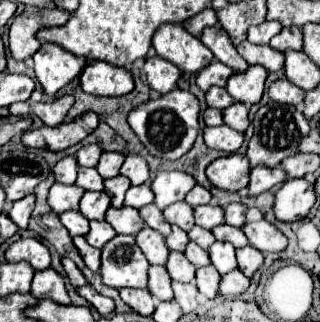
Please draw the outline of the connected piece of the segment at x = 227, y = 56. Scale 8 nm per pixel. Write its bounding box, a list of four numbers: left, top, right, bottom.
[199,25,249,71]

